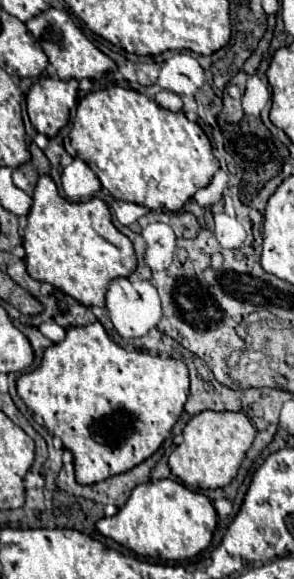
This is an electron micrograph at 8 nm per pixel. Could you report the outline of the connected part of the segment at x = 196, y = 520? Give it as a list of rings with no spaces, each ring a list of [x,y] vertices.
[[[159,479],[157,483],[137,485],[131,491],[129,501],[113,517],[97,521],[97,531],[105,537],[111,537],[113,541],[133,549],[139,555],[163,561],[195,557],[211,543],[215,529],[217,511],[213,501],[173,479]]]

